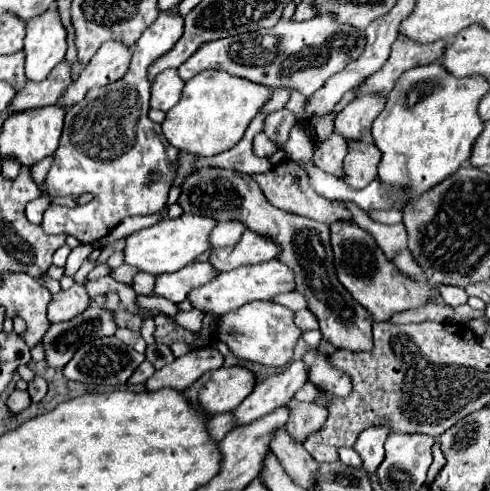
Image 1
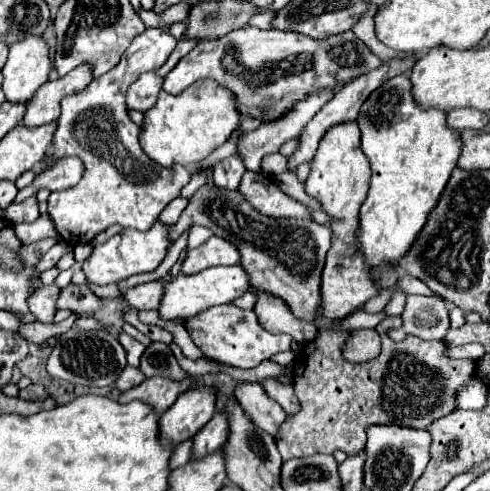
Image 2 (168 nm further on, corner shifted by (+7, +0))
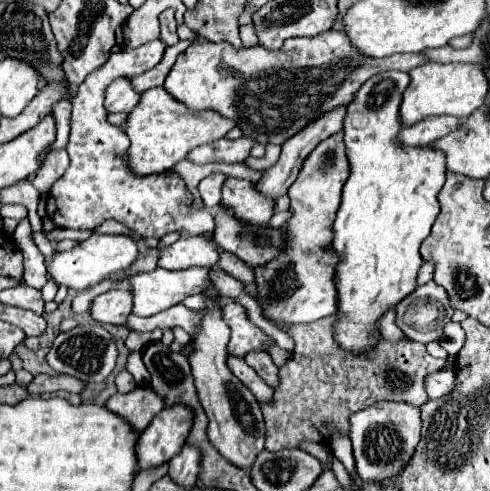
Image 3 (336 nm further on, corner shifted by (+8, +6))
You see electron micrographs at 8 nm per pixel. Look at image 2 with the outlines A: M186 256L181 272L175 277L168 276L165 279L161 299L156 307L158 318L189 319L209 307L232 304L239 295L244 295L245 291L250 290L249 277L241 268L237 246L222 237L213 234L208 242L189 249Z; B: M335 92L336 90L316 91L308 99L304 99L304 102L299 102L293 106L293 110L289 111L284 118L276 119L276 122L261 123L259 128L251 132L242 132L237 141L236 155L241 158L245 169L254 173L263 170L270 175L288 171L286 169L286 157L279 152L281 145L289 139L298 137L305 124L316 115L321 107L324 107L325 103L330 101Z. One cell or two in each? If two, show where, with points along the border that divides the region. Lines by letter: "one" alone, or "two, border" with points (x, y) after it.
A: two, border (239, 264), (213, 265), (190, 274), (181, 273)
B: two, border (278, 152), (267, 154), (260, 161), (261, 169)

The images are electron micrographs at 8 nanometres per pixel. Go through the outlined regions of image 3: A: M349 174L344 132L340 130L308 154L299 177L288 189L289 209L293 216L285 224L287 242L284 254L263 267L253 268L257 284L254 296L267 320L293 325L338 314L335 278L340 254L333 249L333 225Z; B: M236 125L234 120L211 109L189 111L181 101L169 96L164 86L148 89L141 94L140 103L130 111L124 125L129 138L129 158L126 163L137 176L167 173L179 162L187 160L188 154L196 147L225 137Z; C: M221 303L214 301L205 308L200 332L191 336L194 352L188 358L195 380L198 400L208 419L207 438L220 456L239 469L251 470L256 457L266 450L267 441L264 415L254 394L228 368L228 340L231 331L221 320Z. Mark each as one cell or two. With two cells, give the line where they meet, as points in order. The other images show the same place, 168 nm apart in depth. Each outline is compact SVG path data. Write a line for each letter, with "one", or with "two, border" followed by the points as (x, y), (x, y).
A: one
B: one
C: one

